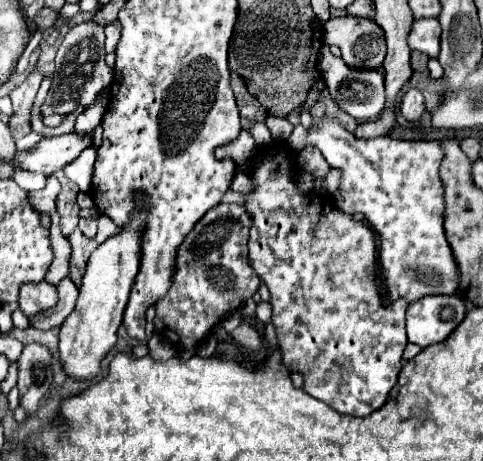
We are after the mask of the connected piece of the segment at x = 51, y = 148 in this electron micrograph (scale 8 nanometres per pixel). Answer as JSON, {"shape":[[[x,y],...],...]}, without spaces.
{"shape":[[[64,134],[56,138],[46,138],[34,144],[26,152],[18,152],[18,160],[24,168],[42,172],[46,176],[62,170],[66,164],[76,160],[82,150],[86,150],[92,144],[90,134]]]}

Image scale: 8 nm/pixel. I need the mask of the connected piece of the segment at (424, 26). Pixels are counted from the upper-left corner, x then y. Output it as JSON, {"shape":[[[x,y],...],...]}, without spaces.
{"shape":[[[436,18],[416,20],[412,32],[408,36],[408,44],[412,50],[418,50],[430,58],[438,58],[440,52],[440,24]]]}

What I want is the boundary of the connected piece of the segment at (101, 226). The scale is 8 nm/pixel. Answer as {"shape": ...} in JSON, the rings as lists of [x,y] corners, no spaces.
{"shape":[[[100,216],[100,220],[98,220],[98,234],[96,234],[96,242],[100,244],[100,242],[104,242],[106,240],[106,236],[110,238],[112,234],[116,234],[116,230],[118,230],[118,226],[108,218],[108,216]]]}

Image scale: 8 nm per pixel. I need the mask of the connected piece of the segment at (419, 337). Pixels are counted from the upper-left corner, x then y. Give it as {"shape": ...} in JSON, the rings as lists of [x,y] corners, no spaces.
{"shape":[[[424,296],[408,304],[406,332],[412,344],[426,348],[442,342],[462,320],[464,304],[460,296]]]}

